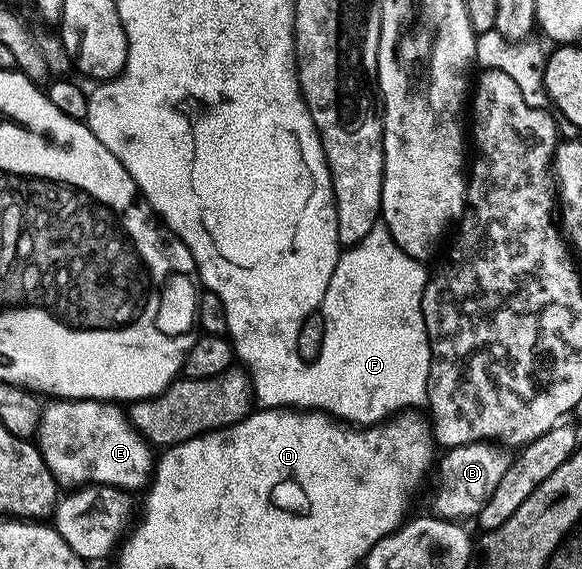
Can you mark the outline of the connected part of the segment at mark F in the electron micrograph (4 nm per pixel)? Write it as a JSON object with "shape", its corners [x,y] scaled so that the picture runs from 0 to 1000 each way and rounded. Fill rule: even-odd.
{"shape":[[[655,392],[643,395],[639,406],[632,406],[632,413],[625,413],[625,420],[619,420],[619,427],[600,432],[582,450],[577,476],[570,476],[570,490],[560,506],[550,545],[557,559],[557,603],[550,610],[545,627],[533,633],[522,631],[514,641],[505,641],[505,649],[519,649],[519,656],[498,656],[498,641],[471,641],[471,649],[464,649],[464,641],[457,641],[457,656],[450,656],[450,649],[443,649],[443,656],[426,656],[435,703],[454,719],[552,722],[608,750],[646,747],[689,728],[692,722],[716,721],[711,719],[716,712],[730,714],[735,659],[739,657],[739,598],[735,596],[735,582],[729,568],[729,547],[725,545],[725,527],[735,492],[735,473],[732,480],[732,471],[734,467],[727,460],[708,455],[708,448],[701,448],[684,432],[680,420],[674,420],[674,413],[665,406],[662,395]]]}

